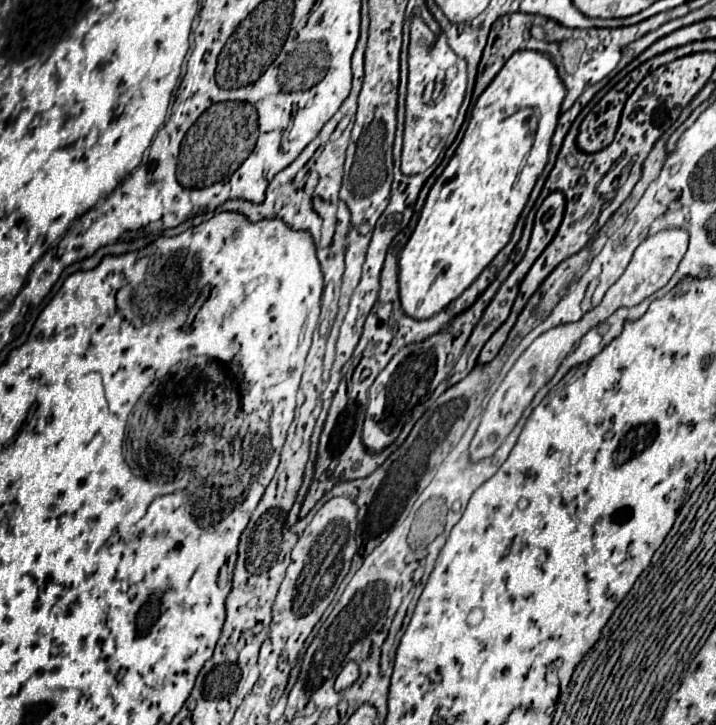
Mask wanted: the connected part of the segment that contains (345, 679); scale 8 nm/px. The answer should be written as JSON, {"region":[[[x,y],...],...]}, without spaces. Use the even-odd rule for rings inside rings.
{"region":[[[342,670],[336,678],[336,690],[346,690],[358,680],[358,670]]]}

